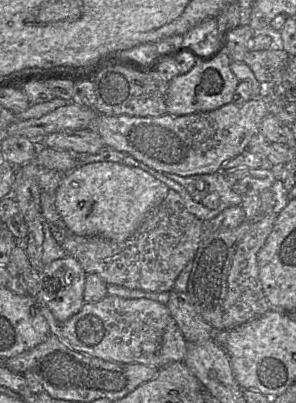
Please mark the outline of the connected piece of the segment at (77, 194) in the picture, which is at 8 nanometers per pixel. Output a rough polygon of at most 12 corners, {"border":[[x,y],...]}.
{"border":[[121,162],[78,164],[55,205],[74,234],[123,242],[169,190]]}

